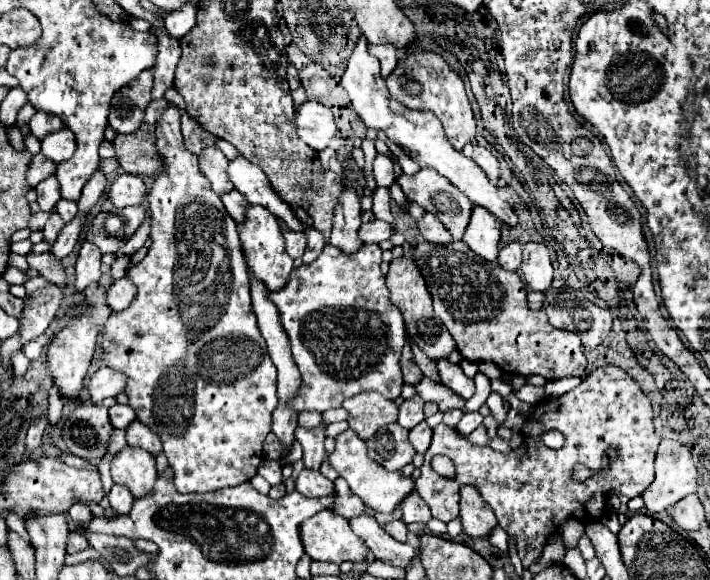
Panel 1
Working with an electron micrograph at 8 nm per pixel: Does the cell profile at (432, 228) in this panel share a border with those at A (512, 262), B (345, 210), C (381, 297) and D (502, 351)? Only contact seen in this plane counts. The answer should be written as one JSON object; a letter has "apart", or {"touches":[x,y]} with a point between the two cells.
{"A":"apart","B":"apart","C":"apart","D":{"touches":[436,243]}}

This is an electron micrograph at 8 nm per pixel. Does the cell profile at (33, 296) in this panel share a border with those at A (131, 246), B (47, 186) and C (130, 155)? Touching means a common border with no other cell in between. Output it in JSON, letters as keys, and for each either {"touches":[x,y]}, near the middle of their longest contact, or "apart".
{"A":"apart","B":"apart","C":"apart"}

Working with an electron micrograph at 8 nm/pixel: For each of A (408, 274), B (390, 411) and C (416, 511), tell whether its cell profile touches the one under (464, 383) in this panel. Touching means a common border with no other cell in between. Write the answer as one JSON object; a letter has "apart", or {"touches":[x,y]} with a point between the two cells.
{"A":{"touches":[442,357]},"B":"apart","C":"apart"}

